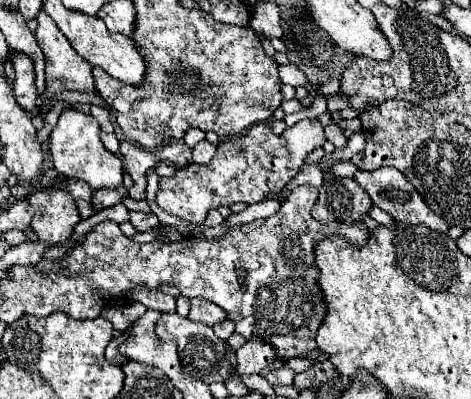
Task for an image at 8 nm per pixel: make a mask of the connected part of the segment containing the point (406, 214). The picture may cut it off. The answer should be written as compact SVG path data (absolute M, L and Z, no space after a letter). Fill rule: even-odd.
M381 167L375 171L357 171L353 175L353 181L367 191L367 195L371 197L371 201L387 211L395 221L405 223L405 225L427 225L429 229L437 231L437 233L445 233L449 229L449 225L445 223L445 219L441 219L439 215L433 215L433 211L429 211L429 205L421 199L421 195L415 191L415 187L409 183L409 179L391 167Z

